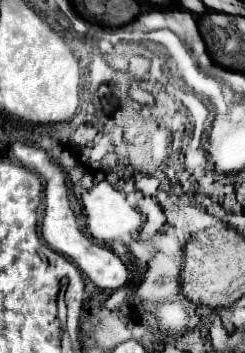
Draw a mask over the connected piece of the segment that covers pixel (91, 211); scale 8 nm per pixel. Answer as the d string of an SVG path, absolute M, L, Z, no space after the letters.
M102 180L102 182L94 184L90 190L82 192L82 206L84 206L84 214L86 214L88 232L98 242L104 242L104 244L110 244L112 240L128 242L138 232L138 228L142 226L142 214L136 208L132 208L126 202L126 196L122 192L118 192L106 180Z

